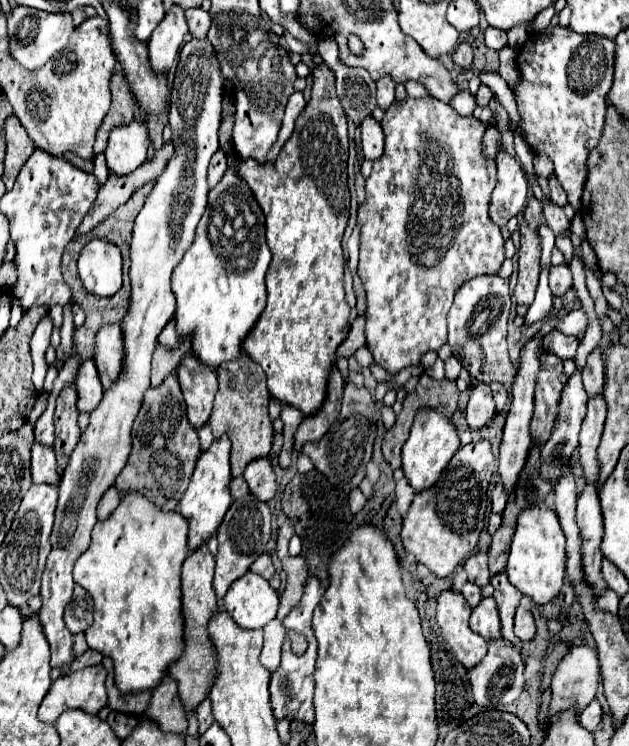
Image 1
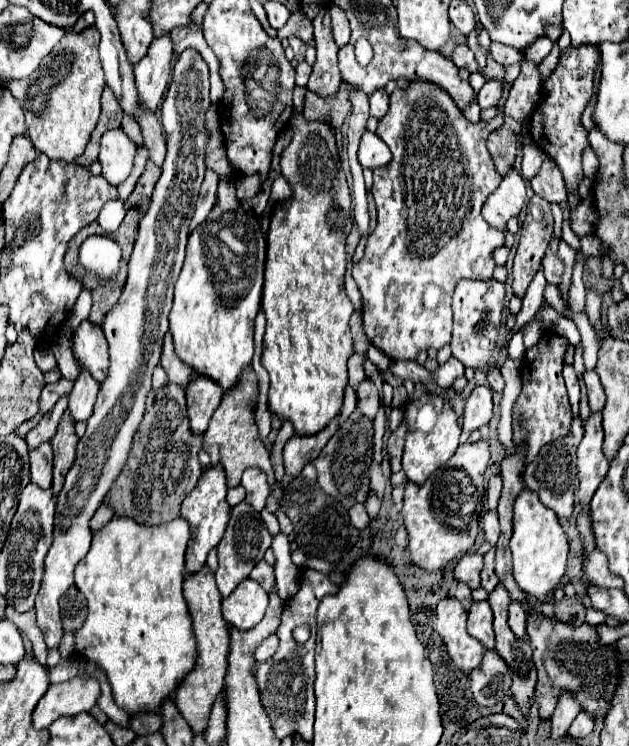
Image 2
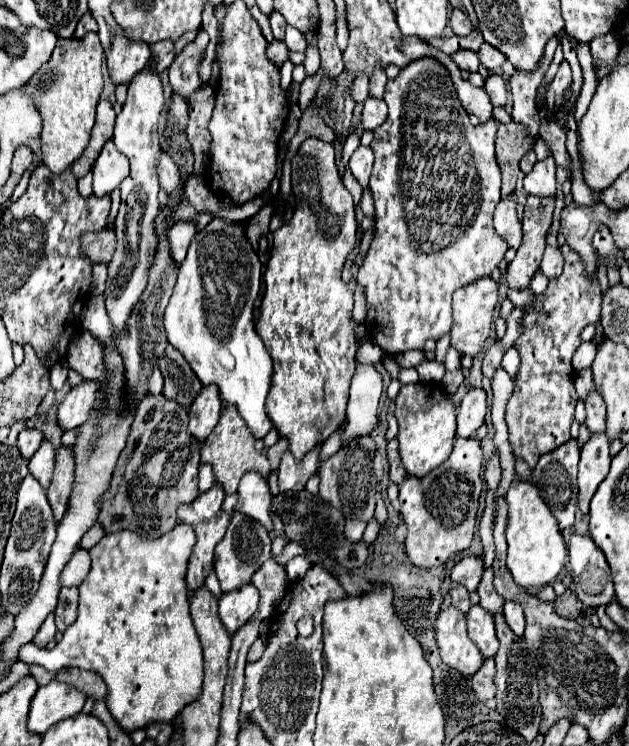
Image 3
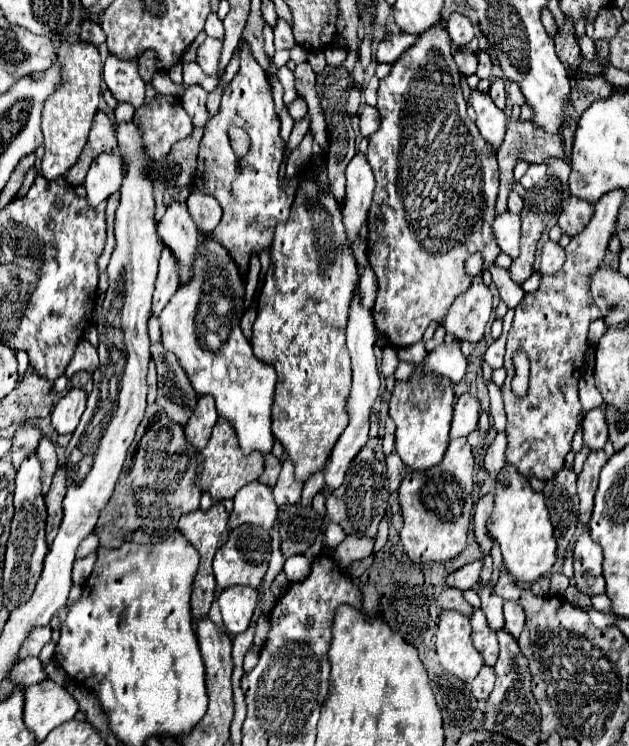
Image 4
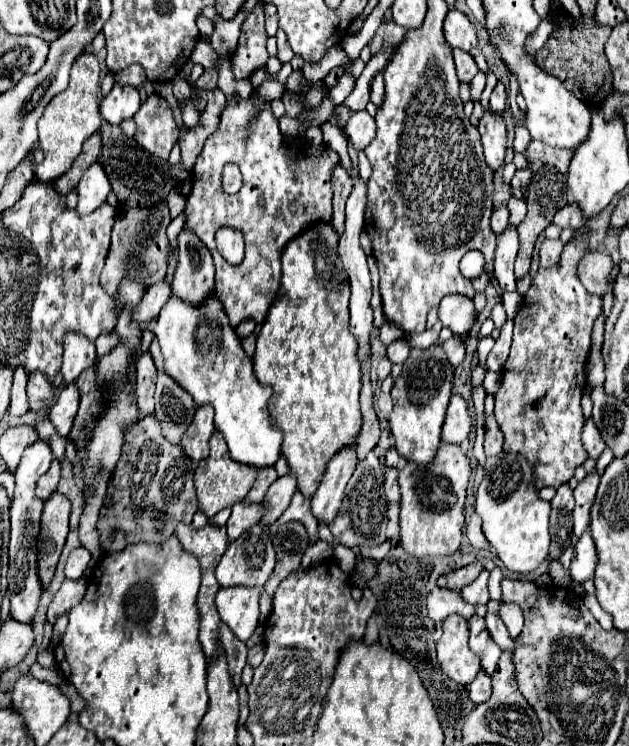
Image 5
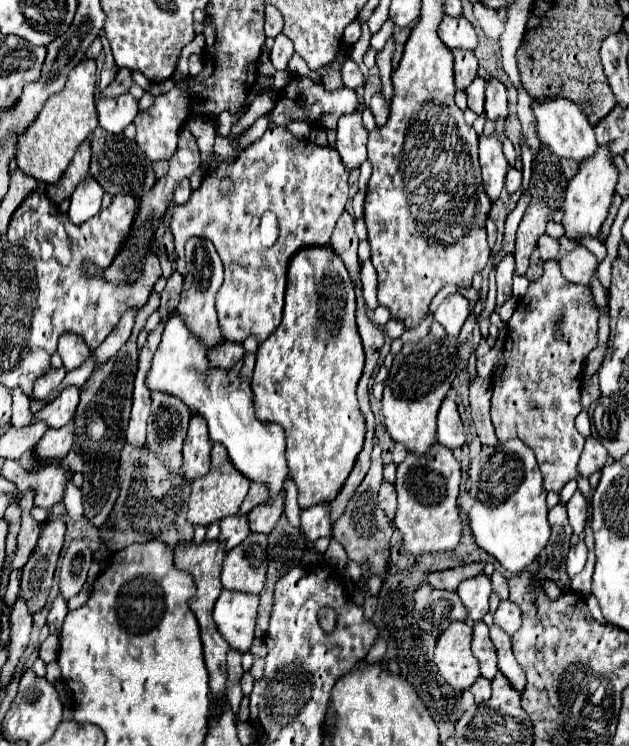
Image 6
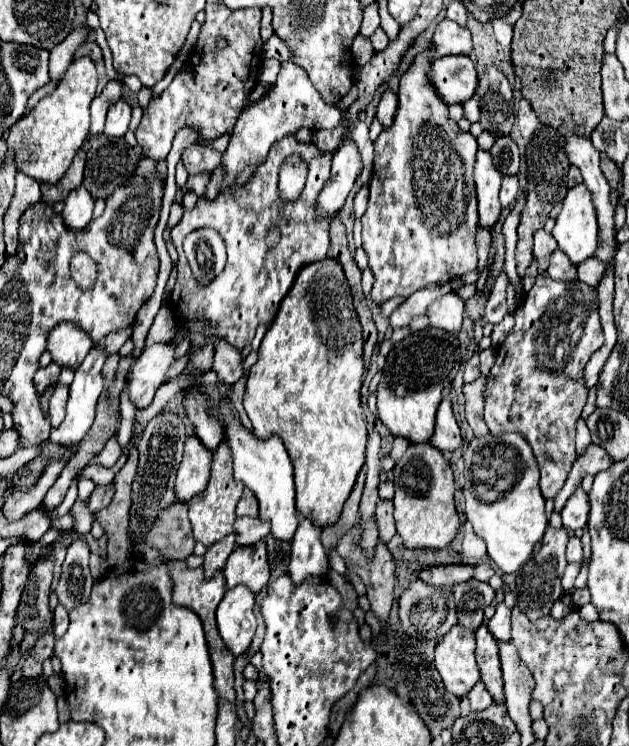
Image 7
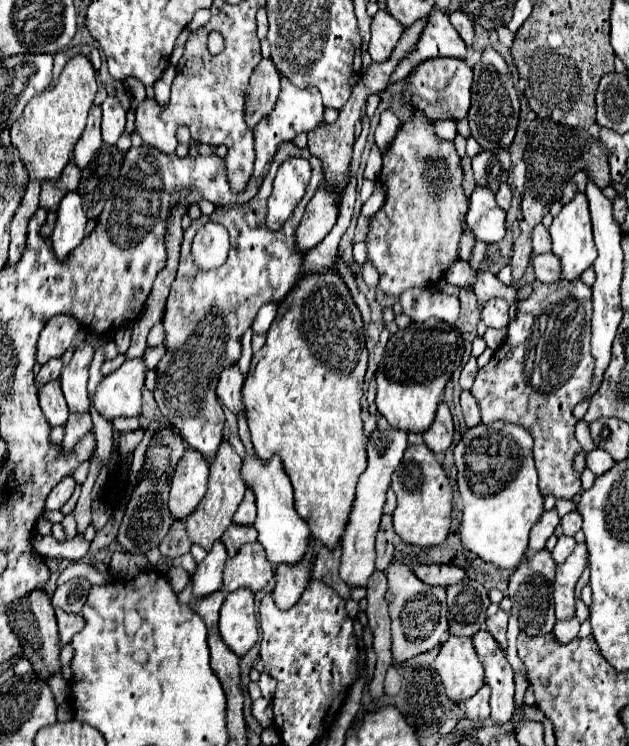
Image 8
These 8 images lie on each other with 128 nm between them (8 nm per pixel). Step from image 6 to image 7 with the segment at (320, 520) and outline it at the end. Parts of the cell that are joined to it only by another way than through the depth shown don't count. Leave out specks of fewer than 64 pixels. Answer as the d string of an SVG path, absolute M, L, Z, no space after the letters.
M300 520L298 530L294 534L292 542L292 556L288 572L298 584L306 576L326 576L330 566L326 558L326 550L320 542L320 526L316 526L312 520Z

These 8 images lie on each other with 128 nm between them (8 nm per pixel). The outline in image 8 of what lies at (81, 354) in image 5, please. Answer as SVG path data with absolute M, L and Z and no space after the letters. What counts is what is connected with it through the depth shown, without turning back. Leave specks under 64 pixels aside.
M54 316L38 340L38 364L50 358L62 358L68 348L78 348L86 342L86 328L72 316Z

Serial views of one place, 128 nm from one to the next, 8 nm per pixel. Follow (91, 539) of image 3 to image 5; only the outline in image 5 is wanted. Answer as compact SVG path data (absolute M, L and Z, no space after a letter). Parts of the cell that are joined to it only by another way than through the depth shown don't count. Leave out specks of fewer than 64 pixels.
M84 546L74 548L68 556L68 562L66 562L66 578L78 580L82 576L82 572L86 570L88 560L90 560L90 552Z

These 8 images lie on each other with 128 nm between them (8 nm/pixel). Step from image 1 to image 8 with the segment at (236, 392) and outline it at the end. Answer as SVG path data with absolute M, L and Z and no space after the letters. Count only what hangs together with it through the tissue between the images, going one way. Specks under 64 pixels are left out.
M222 442L218 448L218 454L214 462L210 464L210 480L208 480L208 492L204 500L198 504L198 508L184 520L188 536L194 544L200 544L204 550L210 550L212 544L224 534L224 530L232 524L232 516L246 492L246 484L240 480L240 464L242 458L234 452L230 442Z

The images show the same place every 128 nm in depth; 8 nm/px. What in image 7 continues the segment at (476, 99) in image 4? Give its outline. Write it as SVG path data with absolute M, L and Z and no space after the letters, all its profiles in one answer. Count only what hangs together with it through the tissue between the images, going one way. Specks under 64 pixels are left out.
M478 150L476 154L476 192L478 192L478 214L480 214L480 226L490 228L502 212L498 192L502 184L502 174L488 150Z

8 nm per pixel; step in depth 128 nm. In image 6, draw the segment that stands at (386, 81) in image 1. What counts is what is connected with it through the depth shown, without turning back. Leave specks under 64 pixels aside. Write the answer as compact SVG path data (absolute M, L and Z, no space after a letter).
M360 112L342 116L338 120L338 138L336 138L336 150L340 152L346 168L358 168L366 160L366 142L368 142L368 130L362 122Z

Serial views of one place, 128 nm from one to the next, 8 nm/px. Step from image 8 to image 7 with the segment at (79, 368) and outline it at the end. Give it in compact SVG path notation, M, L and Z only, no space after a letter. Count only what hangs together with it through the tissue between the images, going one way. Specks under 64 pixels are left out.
M92 348L88 352L88 356L84 358L84 362L80 364L80 370L76 370L76 376L74 376L74 382L70 384L70 400L68 400L68 408L66 408L66 418L64 422L60 424L60 428L52 430L50 432L50 442L52 444L78 444L90 430L92 422L94 422L94 416L96 416L96 404L98 404L98 398L102 394L102 388L104 388L104 378L102 378L102 366L106 362L108 354L100 348Z

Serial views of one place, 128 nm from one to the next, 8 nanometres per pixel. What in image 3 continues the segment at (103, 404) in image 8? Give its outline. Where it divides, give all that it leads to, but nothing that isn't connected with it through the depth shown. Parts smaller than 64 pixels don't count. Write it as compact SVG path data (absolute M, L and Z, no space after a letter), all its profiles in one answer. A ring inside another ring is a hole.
M214 218L196 234L188 248L188 256L180 266L174 294L166 306L164 326L168 342L188 360L200 382L204 386L216 384L224 404L234 404L252 434L262 440L272 428L272 420L264 410L264 400L270 390L272 358L256 334L252 320L262 264L246 230L248 222ZM214 276L222 276L220 280L224 282L226 294L216 288Z

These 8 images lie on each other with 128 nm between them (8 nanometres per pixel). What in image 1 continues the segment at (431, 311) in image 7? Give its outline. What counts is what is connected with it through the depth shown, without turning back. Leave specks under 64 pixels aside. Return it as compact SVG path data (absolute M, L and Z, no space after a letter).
M484 274L464 282L454 296L448 312L448 346L460 364L478 382L502 382L512 384L516 368L508 360L508 314L510 314L510 292L508 278L498 274Z

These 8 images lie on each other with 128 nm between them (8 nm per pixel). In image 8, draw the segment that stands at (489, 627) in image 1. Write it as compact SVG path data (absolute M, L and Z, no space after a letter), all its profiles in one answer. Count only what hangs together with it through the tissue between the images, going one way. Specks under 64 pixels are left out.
M482 628L474 638L474 648L478 652L478 660L486 670L484 682L490 686L490 708L492 720L498 724L510 722L514 712L514 670L506 660L504 650L492 640L492 636Z

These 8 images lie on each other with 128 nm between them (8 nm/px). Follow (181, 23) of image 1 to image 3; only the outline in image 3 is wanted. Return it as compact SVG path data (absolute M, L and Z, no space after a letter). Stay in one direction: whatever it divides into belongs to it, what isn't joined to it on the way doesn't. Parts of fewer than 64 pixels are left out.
M146 64L130 82L128 86L128 98L126 104L122 106L122 112L116 118L116 128L114 128L114 144L120 148L124 156L130 160L130 174L128 178L120 184L122 192L122 204L114 222L116 234L118 234L118 246L114 252L114 258L108 266L108 280L106 280L106 308L110 312L110 320L118 330L124 328L128 320L130 308L134 308L136 300L140 298L144 284L146 284L146 274L148 274L148 264L150 256L154 252L154 228L152 220L156 218L156 212L160 208L158 202L158 180L156 180L156 152L160 152L160 142L158 142L158 118L164 108L164 92L162 92L162 80L160 74L156 72L156 64Z

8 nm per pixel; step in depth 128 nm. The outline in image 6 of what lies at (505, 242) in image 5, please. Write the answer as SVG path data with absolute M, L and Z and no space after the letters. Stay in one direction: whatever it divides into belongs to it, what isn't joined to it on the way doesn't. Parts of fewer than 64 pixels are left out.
M506 254L496 266L498 304L504 304L508 298L512 298L512 278L514 278L514 256Z

